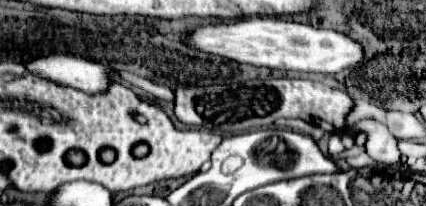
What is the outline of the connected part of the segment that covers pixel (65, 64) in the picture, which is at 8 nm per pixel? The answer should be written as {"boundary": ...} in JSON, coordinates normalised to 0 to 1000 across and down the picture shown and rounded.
{"boundary":[[[164,267],[89,277],[66,296],[61,335],[66,354],[80,354],[80,374],[136,403],[146,422],[174,422],[207,461],[249,451],[268,403],[268,335]]]}

